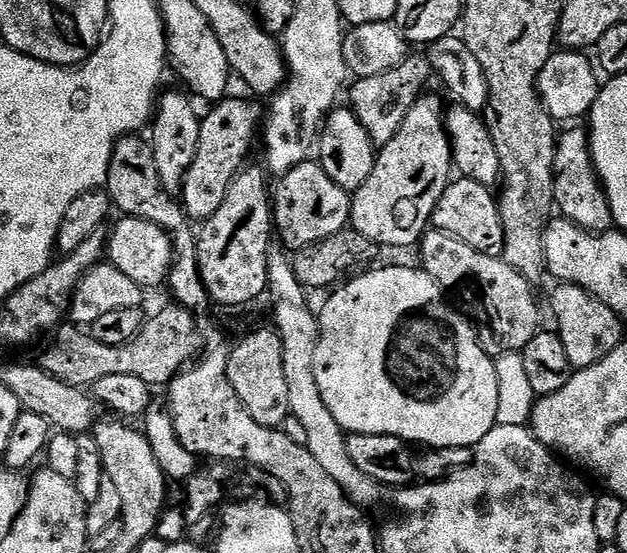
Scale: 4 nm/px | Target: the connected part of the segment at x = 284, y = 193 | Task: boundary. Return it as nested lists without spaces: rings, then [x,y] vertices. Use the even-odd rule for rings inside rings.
[[[306,162],[295,166],[285,176],[276,181],[275,191],[271,196],[273,206],[273,223],[276,235],[289,250],[306,248],[323,238],[331,238],[349,223],[350,193],[345,192],[328,174],[322,170],[320,163]]]

